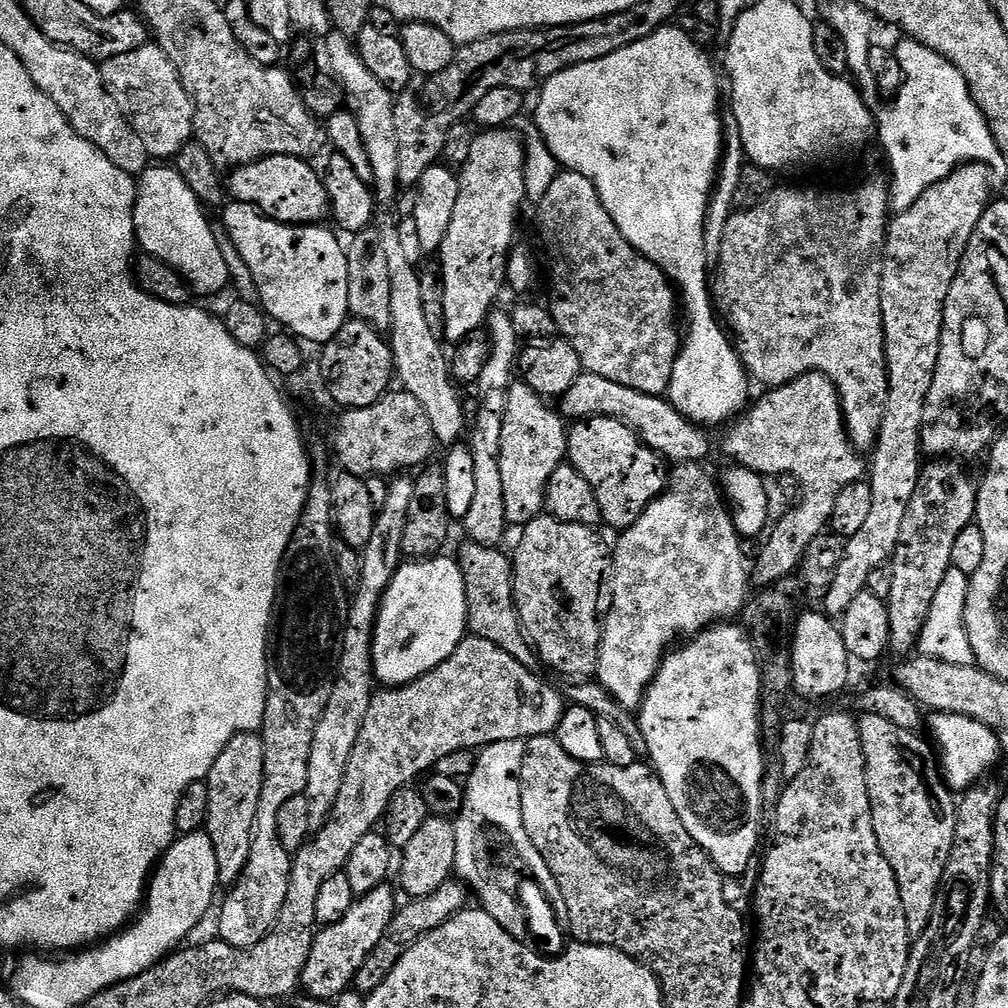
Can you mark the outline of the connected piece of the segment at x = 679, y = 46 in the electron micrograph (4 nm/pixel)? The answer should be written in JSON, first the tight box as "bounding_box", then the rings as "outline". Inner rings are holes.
{"bounding_box":[536,27,750,426],"outline":[[[676,27],[659,28],[654,34],[650,34],[650,38],[642,38],[642,42],[634,42],[634,46],[626,46],[626,50],[617,50],[615,54],[606,54],[606,58],[602,58],[598,62],[582,62],[570,70],[562,70],[562,74],[554,74],[554,78],[547,80],[539,89],[540,101],[536,104],[536,128],[540,131],[537,132],[539,139],[544,140],[546,146],[550,146],[550,154],[554,154],[561,169],[577,172],[582,174],[582,178],[590,178],[590,182],[594,182],[594,190],[598,190],[598,194],[602,198],[602,206],[606,206],[610,218],[614,218],[614,222],[618,226],[618,230],[622,230],[626,242],[630,242],[632,248],[636,248],[646,259],[652,260],[659,268],[668,273],[668,279],[672,281],[679,299],[682,301],[683,311],[684,308],[688,311],[688,328],[686,324],[686,331],[682,336],[680,357],[674,362],[674,374],[670,378],[670,386],[666,393],[667,399],[672,401],[672,405],[685,418],[693,420],[698,425],[720,424],[719,426],[724,426],[737,414],[745,411],[746,405],[749,403],[748,384],[750,385],[750,377],[748,371],[744,369],[744,363],[740,361],[737,345],[730,339],[725,325],[721,323],[714,311],[710,291],[710,272],[708,276],[710,258],[704,249],[704,223],[708,213],[708,203],[712,201],[712,193],[720,171],[720,158],[724,155],[724,120],[722,115],[720,116],[720,84],[716,81],[716,68],[712,65],[711,58],[682,29]]]}

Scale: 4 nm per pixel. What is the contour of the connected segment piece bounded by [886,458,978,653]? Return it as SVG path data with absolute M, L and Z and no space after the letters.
M936 458L928 463L920 469L919 484L906 509L896 552L890 561L892 581L886 603L890 614L888 646L893 653L911 653L917 647L922 626L930 614L930 602L934 602L942 578L952 567L950 550L954 550L958 534L976 519L978 484L964 469L967 467L952 458Z

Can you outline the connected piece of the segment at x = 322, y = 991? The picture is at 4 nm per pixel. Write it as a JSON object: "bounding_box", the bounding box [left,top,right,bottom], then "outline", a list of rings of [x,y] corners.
{"bounding_box":[300,884,398,1002],"outline":[[[388,884],[370,890],[370,894],[359,897],[355,904],[346,910],[346,915],[338,922],[325,924],[317,931],[306,970],[302,970],[300,988],[316,1000],[334,1002],[343,992],[353,987],[362,962],[370,958],[374,946],[382,942],[388,933],[390,922],[396,916],[398,901]]]}

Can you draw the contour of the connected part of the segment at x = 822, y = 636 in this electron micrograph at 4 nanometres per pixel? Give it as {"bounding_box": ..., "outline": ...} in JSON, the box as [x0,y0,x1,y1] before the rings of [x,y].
{"bounding_box":[792,611,850,700],"outline":[[[801,611],[796,618],[796,629],[792,635],[792,687],[795,695],[805,696],[808,700],[824,700],[827,696],[836,696],[848,684],[848,664],[850,657],[846,650],[846,642],[842,642],[842,634],[837,621],[823,611]]]}

